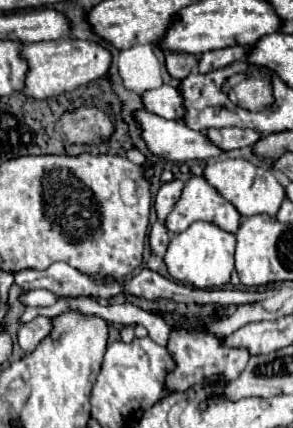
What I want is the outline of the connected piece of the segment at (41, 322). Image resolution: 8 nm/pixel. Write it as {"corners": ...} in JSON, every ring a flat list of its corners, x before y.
{"corners":[[43,315,35,317,29,323,23,323,21,329,19,329,19,345,21,345,21,349,27,351,27,353,35,351,35,347,51,333,51,329,53,329,53,319,43,317]]}

